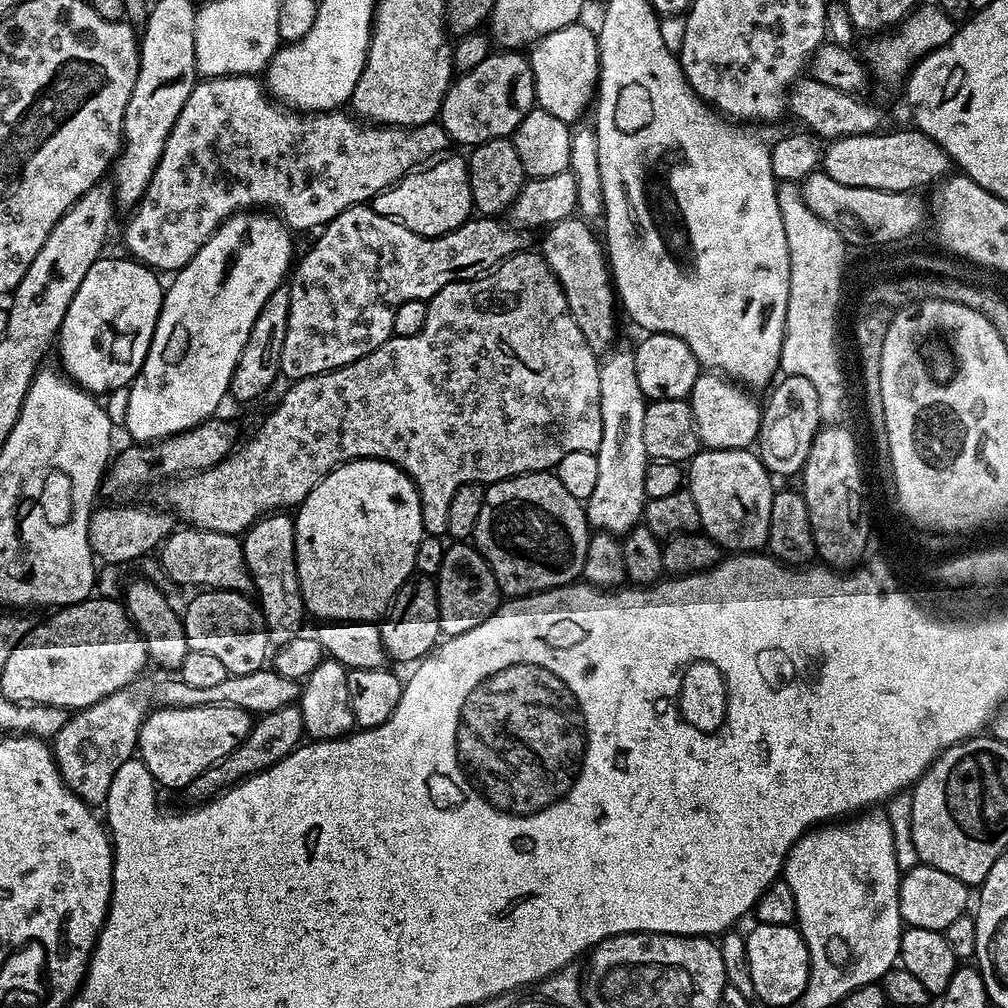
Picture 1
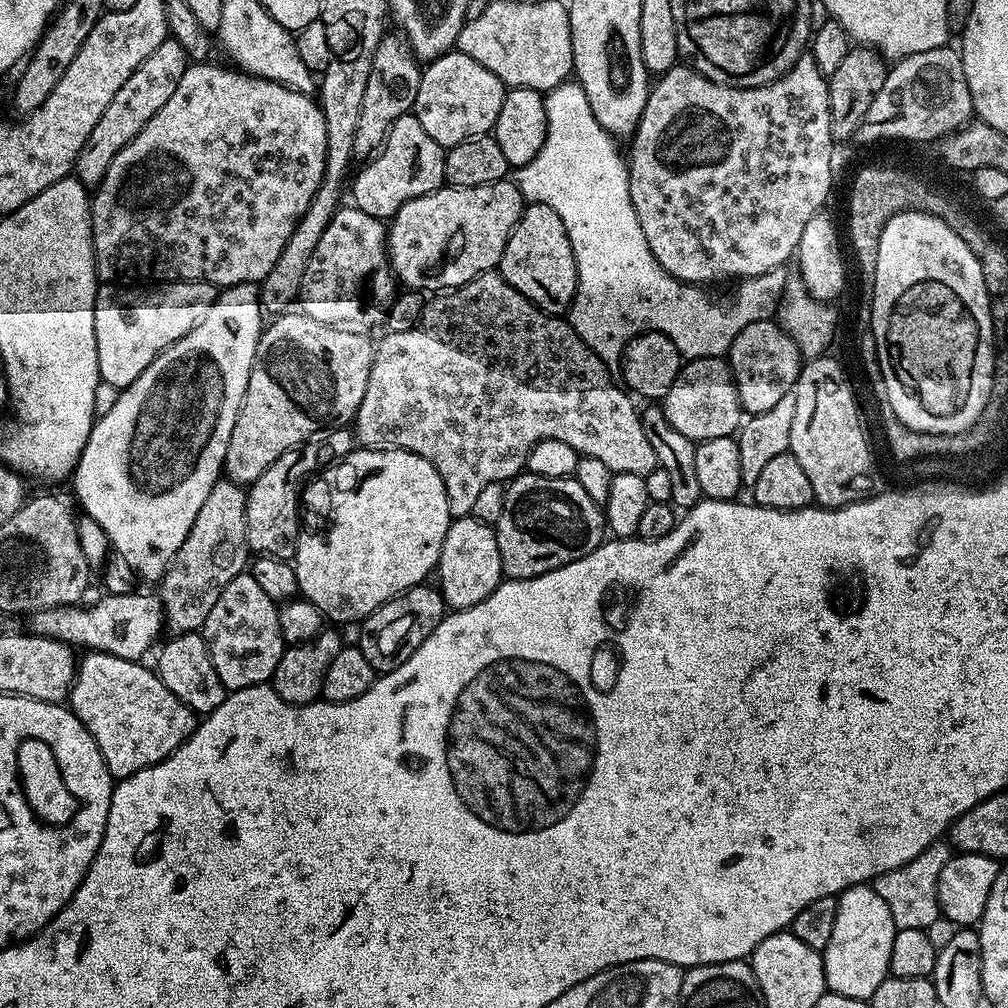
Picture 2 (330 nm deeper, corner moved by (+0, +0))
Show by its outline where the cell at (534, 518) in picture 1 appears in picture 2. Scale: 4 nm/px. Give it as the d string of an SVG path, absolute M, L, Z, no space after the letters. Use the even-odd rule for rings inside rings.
M523 472L509 481L506 490L502 515L494 527L507 579L540 577L581 560L603 543L606 536L603 509L592 501L575 477L548 479Z

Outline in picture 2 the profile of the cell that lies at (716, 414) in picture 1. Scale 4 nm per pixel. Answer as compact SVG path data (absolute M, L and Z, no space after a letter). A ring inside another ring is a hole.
M759 320L746 326L728 349L726 359L732 369L732 379L736 382L741 409L748 414L770 410L783 395L793 391L802 367L798 346L779 323L772 320Z

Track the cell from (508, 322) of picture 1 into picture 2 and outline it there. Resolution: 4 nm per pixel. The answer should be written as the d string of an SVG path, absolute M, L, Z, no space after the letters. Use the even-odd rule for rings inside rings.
M499 271L483 272L461 288L436 294L424 305L422 319L417 327L401 332L388 332L376 344L374 362L370 366L370 382L366 382L366 394L362 398L362 406L358 406L354 421L354 440L360 448L401 448L403 452L413 452L430 462L434 470L442 478L448 495L448 505L453 518L469 515L479 492L491 484L504 484L525 471L530 450L543 440L566 442L566 446L574 446L581 457L597 459L609 467L612 473L638 474L646 477L658 467L654 446L646 439L646 430L640 421L641 413L632 405L633 397L619 383L615 384L613 373L598 358L591 348L582 342L582 338L572 329L567 319L549 316L541 308L535 308L526 297L518 294L514 286L510 286L500 277Z

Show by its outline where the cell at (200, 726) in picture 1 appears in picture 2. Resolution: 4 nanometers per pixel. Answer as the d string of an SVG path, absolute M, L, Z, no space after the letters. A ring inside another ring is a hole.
M89 651L85 656L88 657L79 661L76 679L72 682L70 709L93 736L112 777L132 776L138 770L162 762L191 738L198 723L197 713L187 708L149 665L147 668L147 663L118 658L105 652Z

